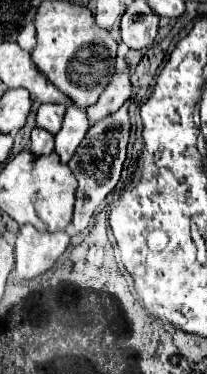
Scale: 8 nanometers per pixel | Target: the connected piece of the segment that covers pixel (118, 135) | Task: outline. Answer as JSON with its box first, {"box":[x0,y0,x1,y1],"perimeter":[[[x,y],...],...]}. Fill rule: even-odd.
{"box":[69,106,129,232],"perimeter":[[[121,106],[115,114],[109,118],[93,124],[83,138],[81,146],[77,148],[75,156],[69,160],[69,168],[73,170],[73,176],[79,182],[77,188],[77,202],[75,202],[75,214],[73,214],[73,230],[83,232],[89,226],[89,220],[95,212],[95,208],[105,200],[105,196],[117,186],[121,166],[125,160],[125,148],[129,138],[129,118],[127,118],[127,106]]]}

